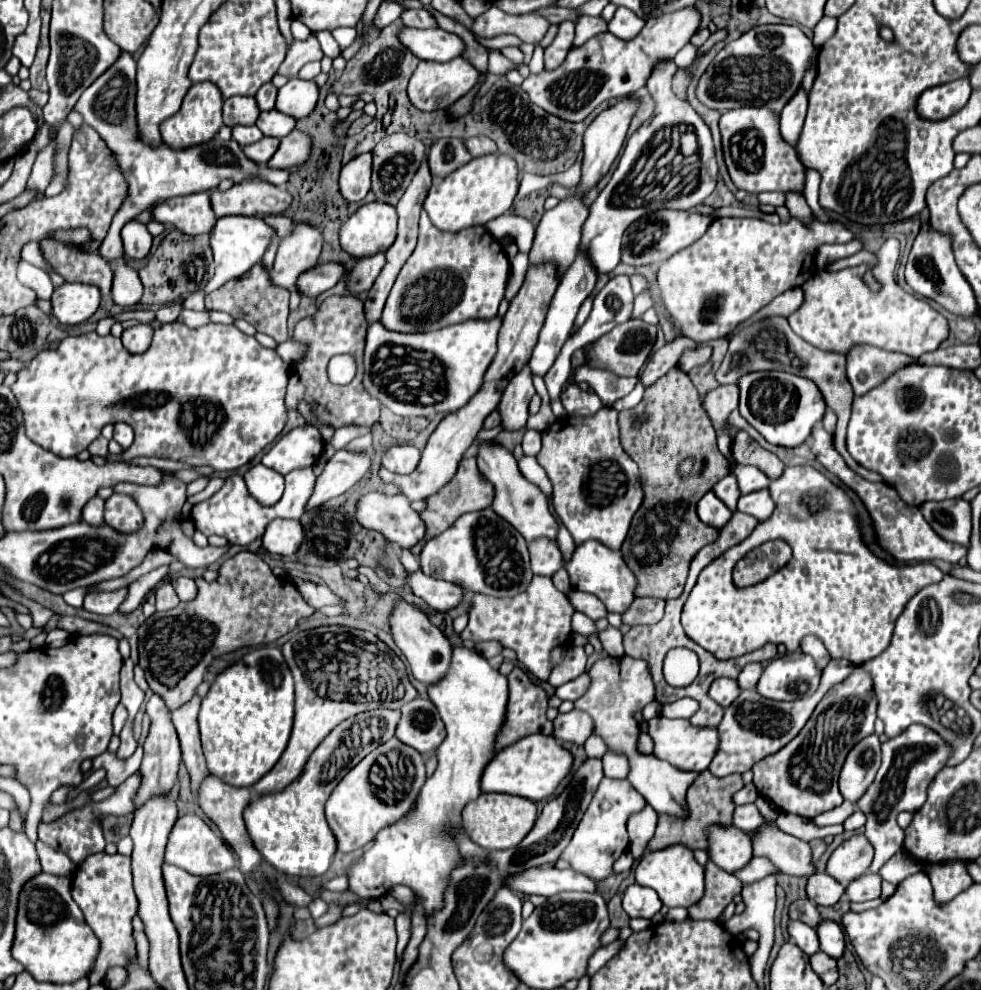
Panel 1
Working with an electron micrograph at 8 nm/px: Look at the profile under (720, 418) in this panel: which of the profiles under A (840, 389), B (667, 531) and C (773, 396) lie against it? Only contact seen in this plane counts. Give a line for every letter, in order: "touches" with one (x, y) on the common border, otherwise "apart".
A: touches (728, 384)
B: touches (706, 414)
C: touches (739, 395)

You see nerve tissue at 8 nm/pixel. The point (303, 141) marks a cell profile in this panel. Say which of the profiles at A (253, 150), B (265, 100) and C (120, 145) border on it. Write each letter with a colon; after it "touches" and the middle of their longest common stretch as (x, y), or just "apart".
A: touches (274, 153)
B: apart
C: touches (277, 168)

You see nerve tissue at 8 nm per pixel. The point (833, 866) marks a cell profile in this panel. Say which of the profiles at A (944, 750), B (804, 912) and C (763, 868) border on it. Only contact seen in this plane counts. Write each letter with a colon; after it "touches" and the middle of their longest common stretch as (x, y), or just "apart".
A: touches (873, 850)
B: apart
C: apart

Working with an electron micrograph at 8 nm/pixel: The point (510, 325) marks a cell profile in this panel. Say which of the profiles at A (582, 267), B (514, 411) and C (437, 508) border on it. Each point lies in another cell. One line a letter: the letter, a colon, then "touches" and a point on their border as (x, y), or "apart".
A: touches (544, 321)
B: touches (507, 384)
C: touches (447, 482)

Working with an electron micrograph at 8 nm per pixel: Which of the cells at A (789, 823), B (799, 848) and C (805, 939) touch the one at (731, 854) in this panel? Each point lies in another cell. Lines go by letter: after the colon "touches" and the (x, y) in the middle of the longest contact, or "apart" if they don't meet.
A: apart
B: touches (751, 845)
C: apart

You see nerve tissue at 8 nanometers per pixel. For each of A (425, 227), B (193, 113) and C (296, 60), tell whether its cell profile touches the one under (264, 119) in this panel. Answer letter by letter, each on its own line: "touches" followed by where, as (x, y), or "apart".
A: apart
B: apart
C: apart

